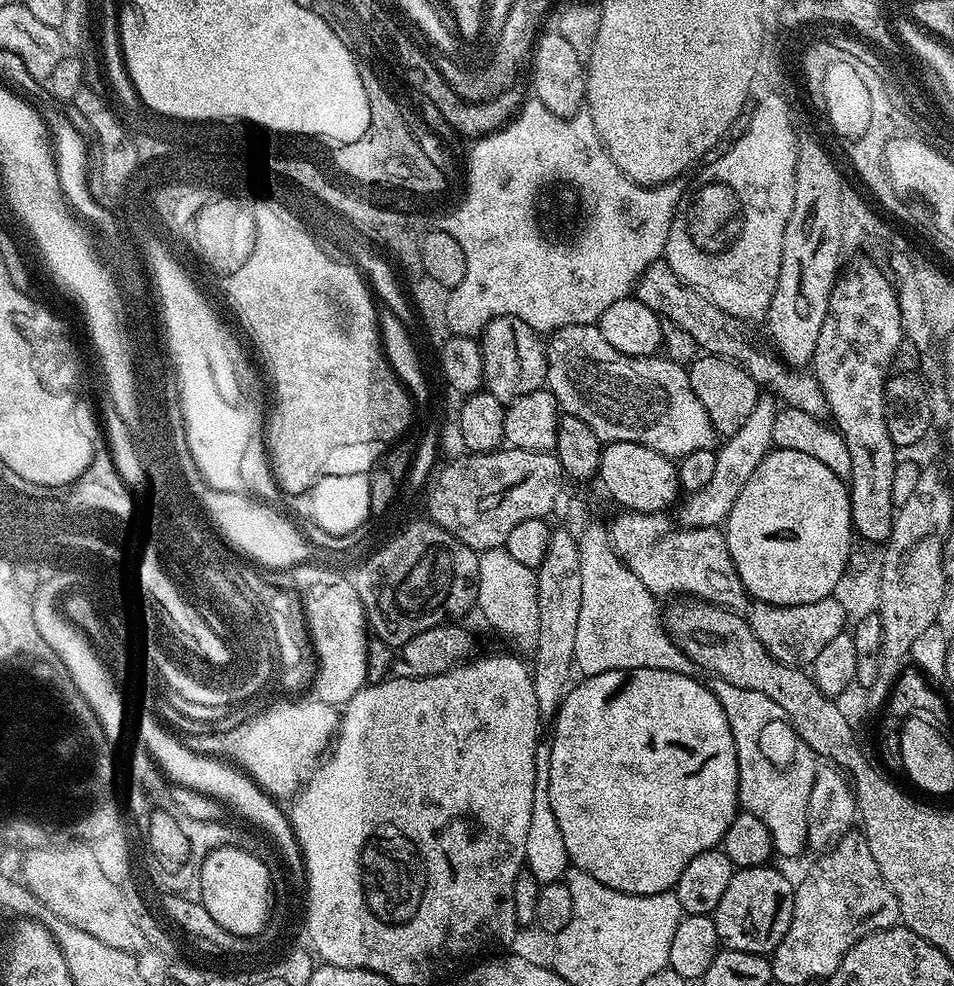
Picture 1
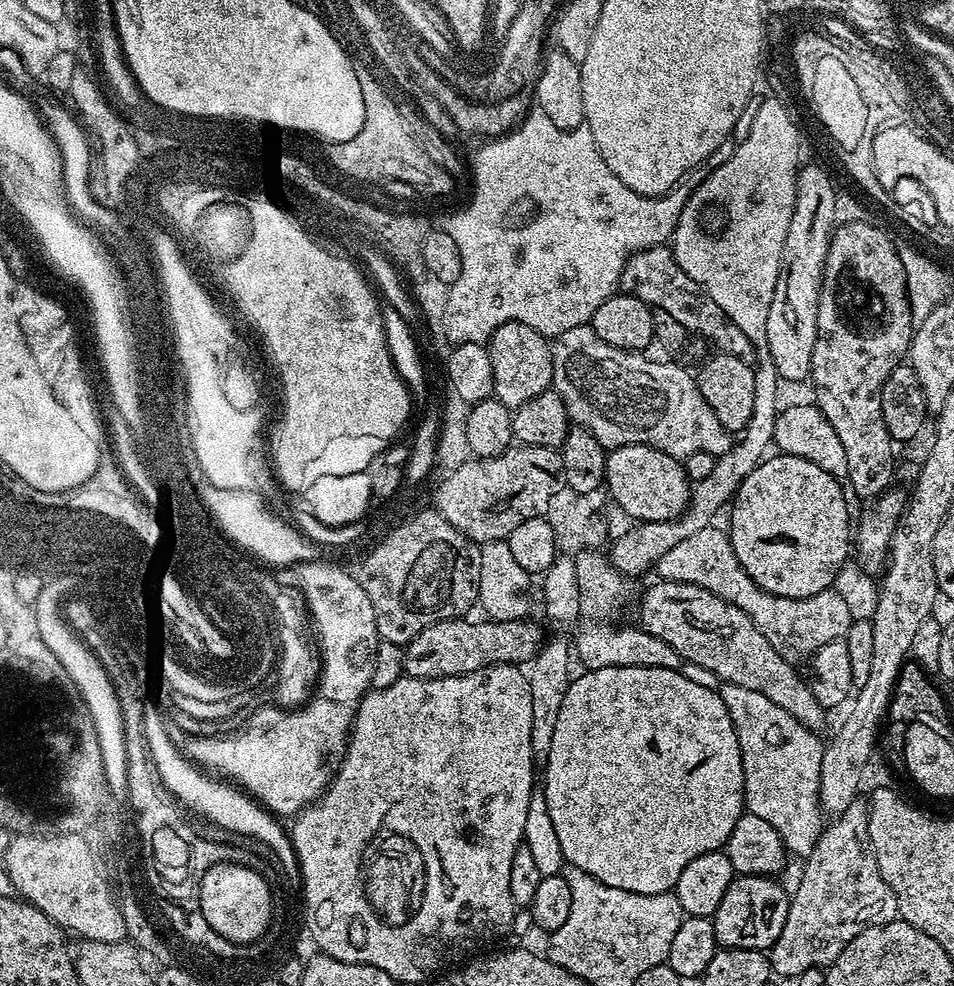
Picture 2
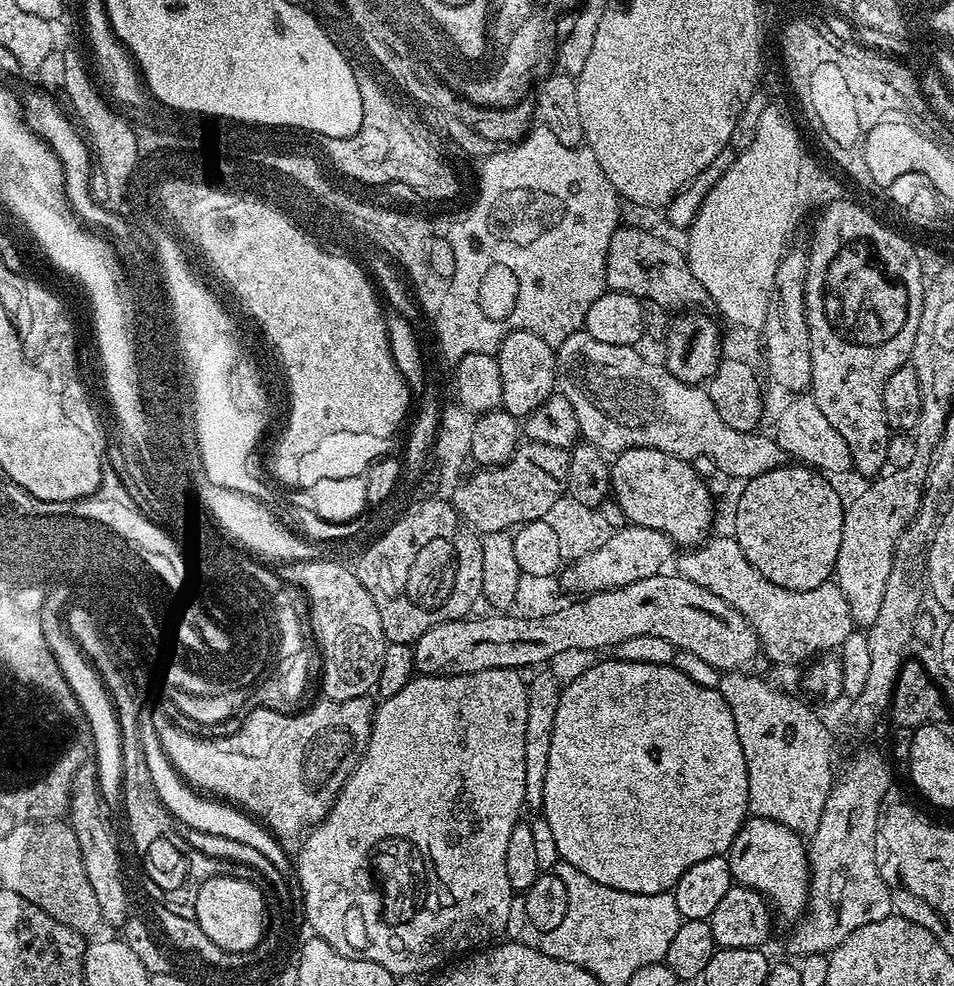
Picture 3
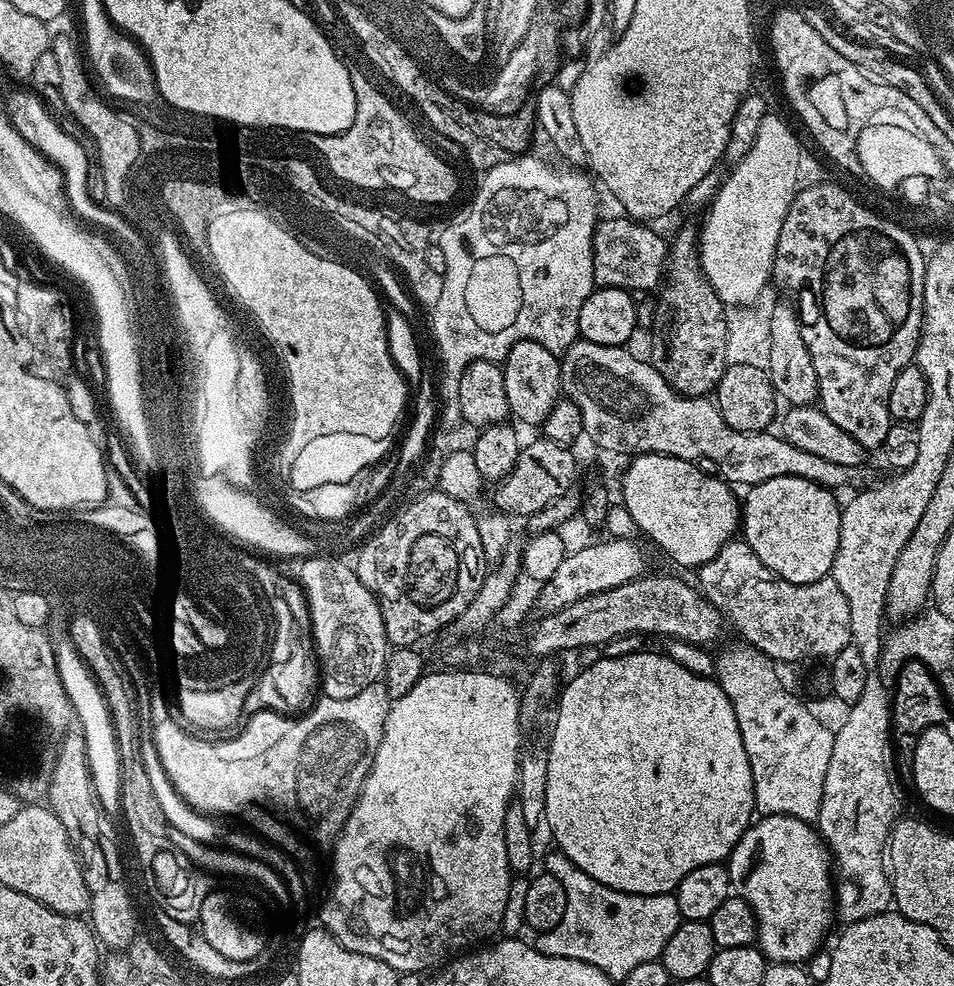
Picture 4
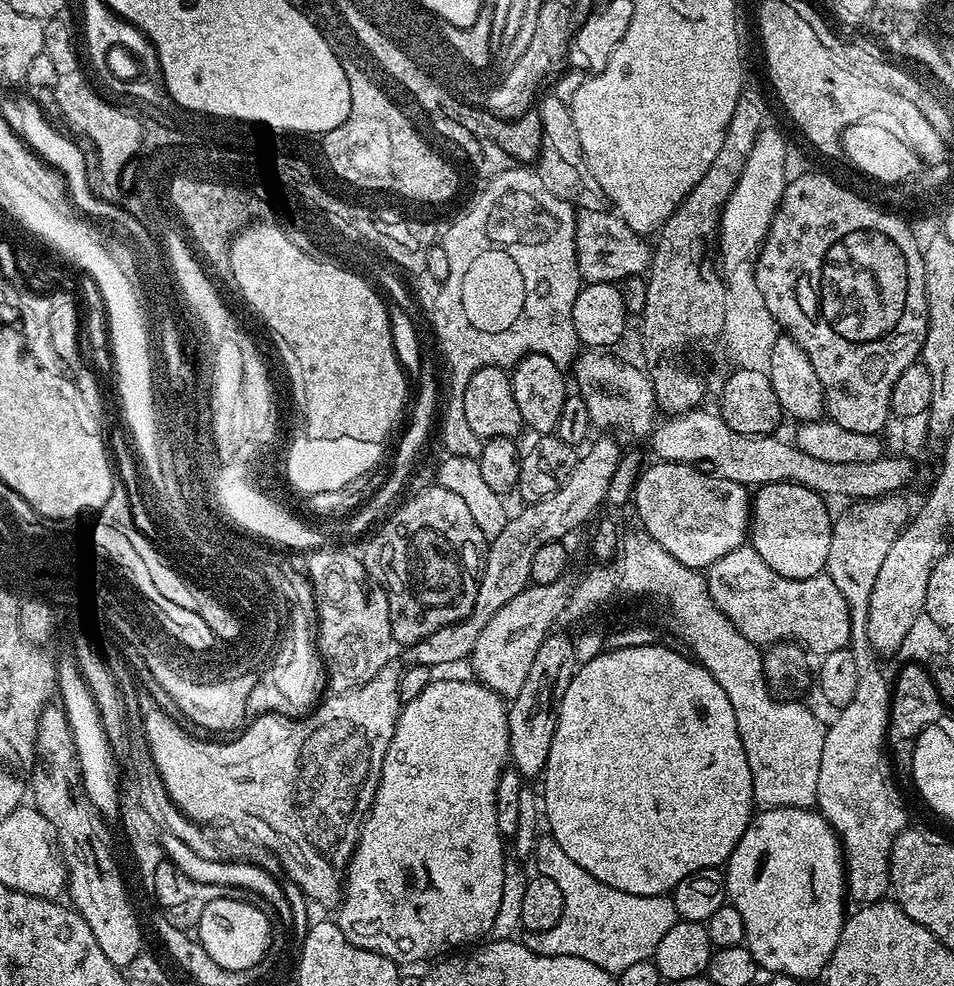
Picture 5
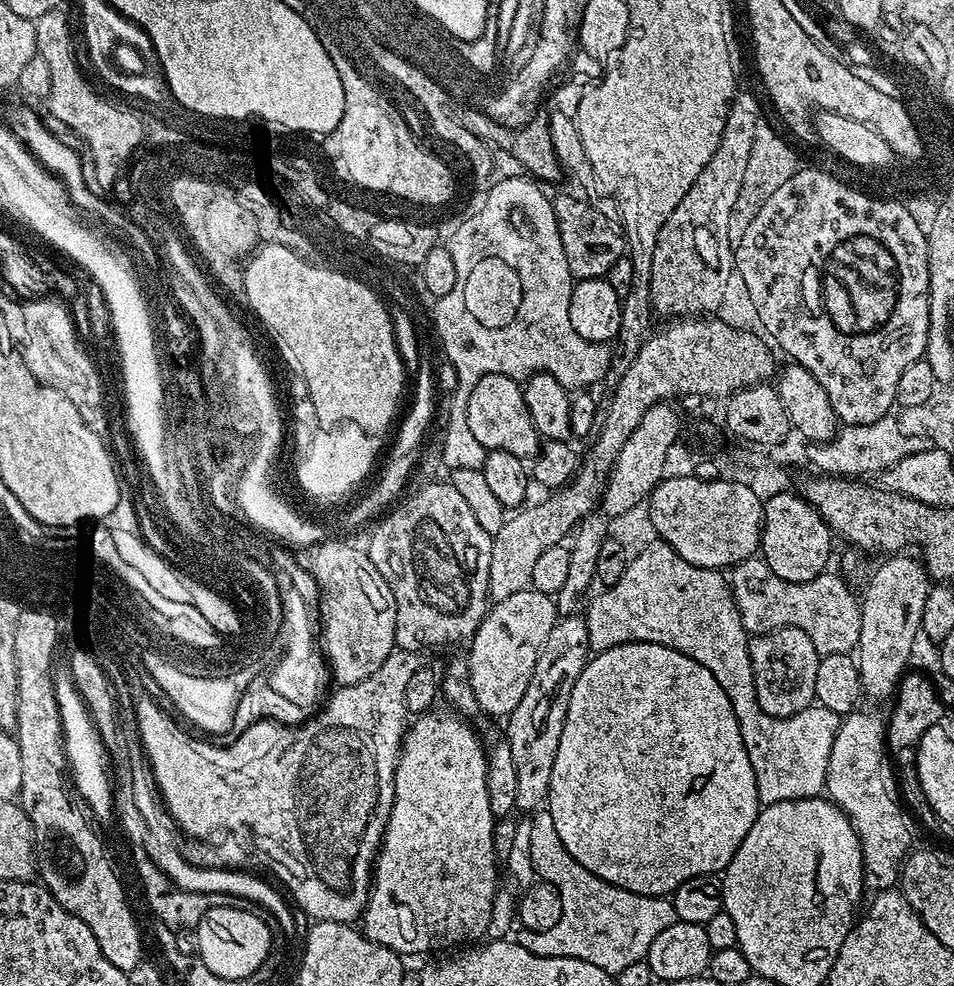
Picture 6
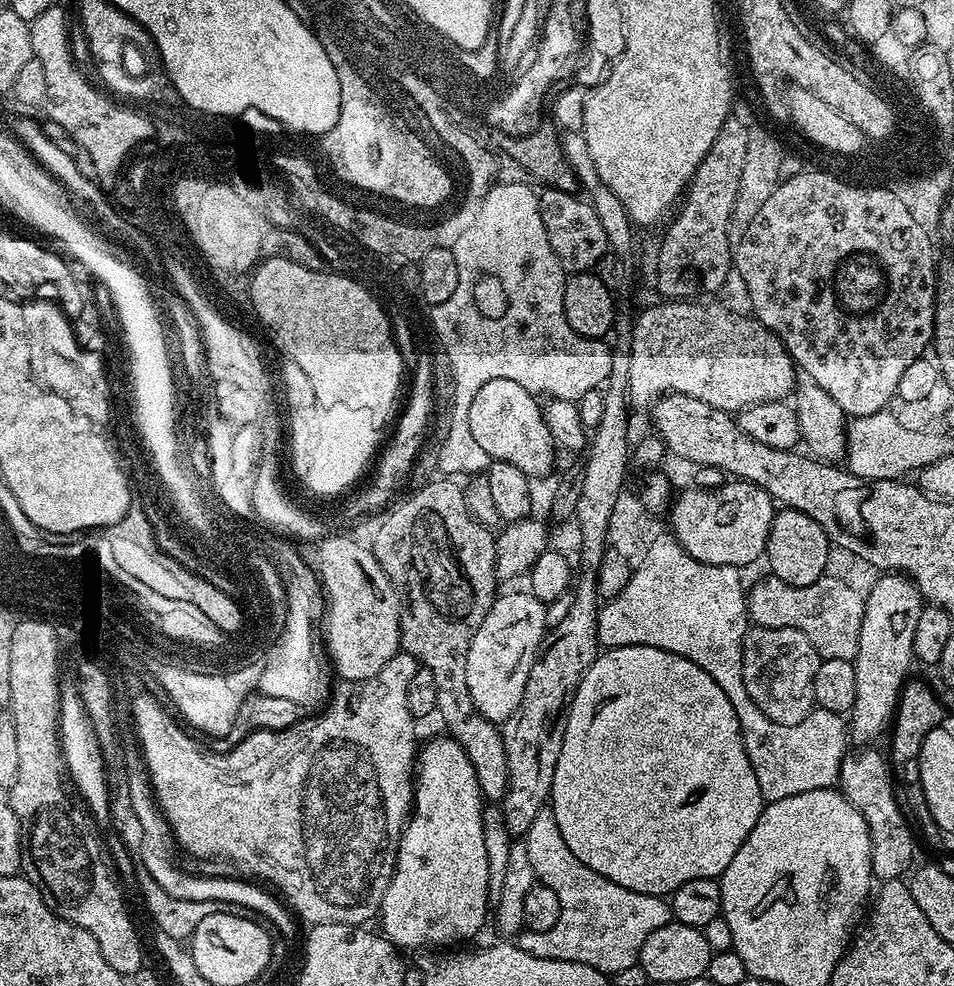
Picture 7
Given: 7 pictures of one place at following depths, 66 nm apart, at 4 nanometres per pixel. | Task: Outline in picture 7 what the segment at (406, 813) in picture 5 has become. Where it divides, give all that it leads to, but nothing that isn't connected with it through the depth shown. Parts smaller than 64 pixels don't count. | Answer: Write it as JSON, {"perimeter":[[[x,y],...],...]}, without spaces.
{"perimeter":[[[447,734],[421,747],[414,769],[414,795],[412,811],[400,845],[396,851],[396,868],[392,871],[390,886],[380,903],[379,927],[391,944],[401,950],[420,948],[423,944],[456,944],[468,940],[480,932],[484,919],[489,919],[490,903],[487,888],[487,852],[483,837],[485,801],[480,795],[478,778],[470,758],[458,746],[458,742]]]}

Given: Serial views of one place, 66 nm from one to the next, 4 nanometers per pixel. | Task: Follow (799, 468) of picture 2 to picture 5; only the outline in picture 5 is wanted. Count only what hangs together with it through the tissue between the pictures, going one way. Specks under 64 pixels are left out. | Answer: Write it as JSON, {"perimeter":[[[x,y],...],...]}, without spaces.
{"perimeter":[[[762,484],[755,489],[754,499],[750,504],[750,547],[757,552],[782,578],[810,578],[821,575],[827,569],[832,537],[833,513],[828,513],[825,497],[819,492],[797,484]]]}

